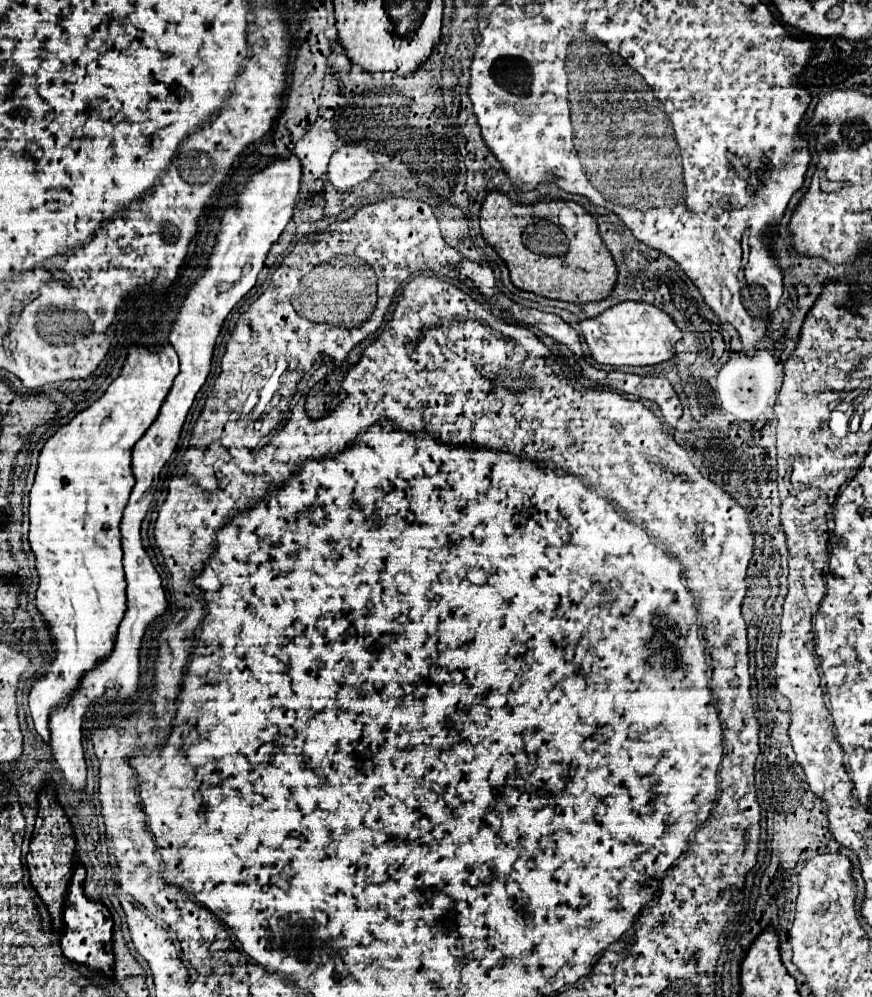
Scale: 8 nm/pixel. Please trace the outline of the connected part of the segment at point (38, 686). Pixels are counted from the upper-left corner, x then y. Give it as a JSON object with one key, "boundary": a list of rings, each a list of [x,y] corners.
{"boundary":[[[163,343],[155,351],[149,351],[143,345],[129,345],[129,353],[119,377],[109,385],[103,397],[99,397],[85,411],[77,413],[67,425],[49,437],[41,449],[35,483],[29,493],[29,545],[35,555],[35,567],[39,575],[35,607],[39,609],[49,629],[51,641],[55,641],[55,659],[51,661],[47,673],[33,683],[29,693],[29,709],[37,733],[47,743],[51,709],[65,705],[71,693],[77,689],[83,673],[93,669],[103,657],[111,653],[117,627],[125,615],[127,595],[121,563],[123,551],[119,523],[135,485],[135,477],[131,473],[131,451],[155,421],[177,373],[179,357],[169,343]]]}

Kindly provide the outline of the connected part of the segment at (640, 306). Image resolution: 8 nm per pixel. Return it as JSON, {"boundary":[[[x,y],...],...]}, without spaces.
{"boundary":[[[623,301],[595,319],[581,321],[581,331],[591,349],[593,359],[597,363],[615,367],[645,367],[669,361],[675,355],[675,343],[683,337],[681,329],[665,311],[657,309],[655,305],[635,301]]]}

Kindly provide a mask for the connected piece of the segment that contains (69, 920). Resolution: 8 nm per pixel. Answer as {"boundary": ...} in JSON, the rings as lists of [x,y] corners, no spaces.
{"boundary":[[[75,861],[73,877],[69,881],[69,889],[65,893],[65,909],[63,909],[63,933],[61,933],[61,947],[65,957],[71,961],[87,965],[91,971],[103,971],[107,975],[113,973],[113,945],[111,945],[111,933],[113,933],[113,919],[109,909],[101,901],[91,901],[83,891],[85,881],[85,867],[81,861]]]}

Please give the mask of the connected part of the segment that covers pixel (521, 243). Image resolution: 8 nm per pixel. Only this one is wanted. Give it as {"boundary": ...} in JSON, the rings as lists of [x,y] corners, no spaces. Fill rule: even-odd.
{"boundary":[[[493,191],[493,193],[487,193],[485,197],[479,223],[481,223],[483,239],[505,261],[513,285],[521,291],[529,291],[547,299],[561,299],[567,303],[583,305],[589,301],[605,299],[613,291],[613,285],[617,283],[615,261],[597,231],[595,219],[587,209],[583,209],[573,201],[541,201],[535,205],[523,207],[523,205],[515,205],[507,195]],[[561,207],[571,207],[577,213],[575,227],[569,231],[563,231],[559,239],[557,235],[539,239],[537,251],[531,251],[523,239],[527,227],[539,225],[541,221],[551,221],[561,229],[557,219]]]}

